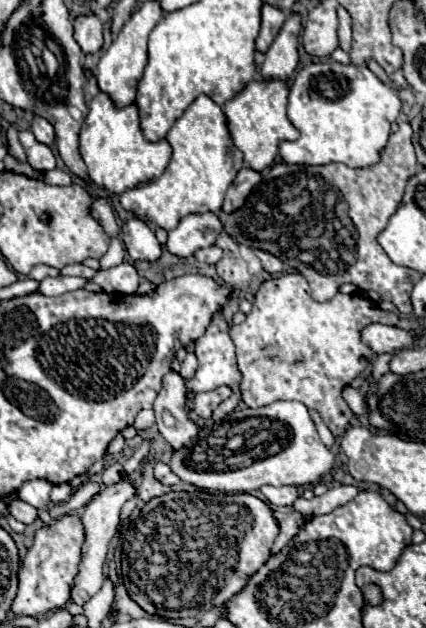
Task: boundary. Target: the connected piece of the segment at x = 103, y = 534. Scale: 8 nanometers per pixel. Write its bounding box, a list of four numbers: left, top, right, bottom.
[72,477,136,605]

